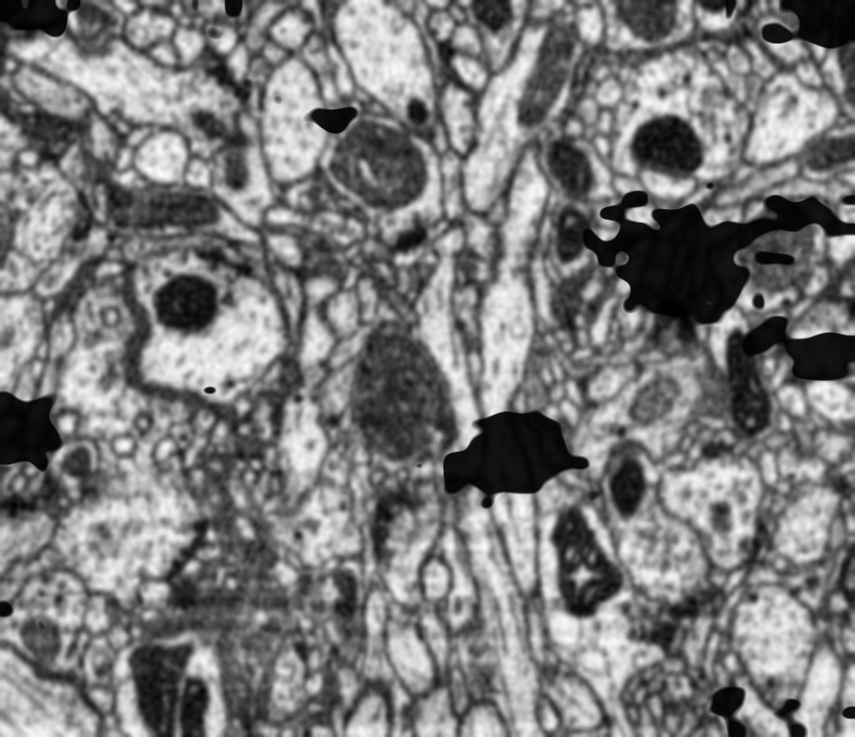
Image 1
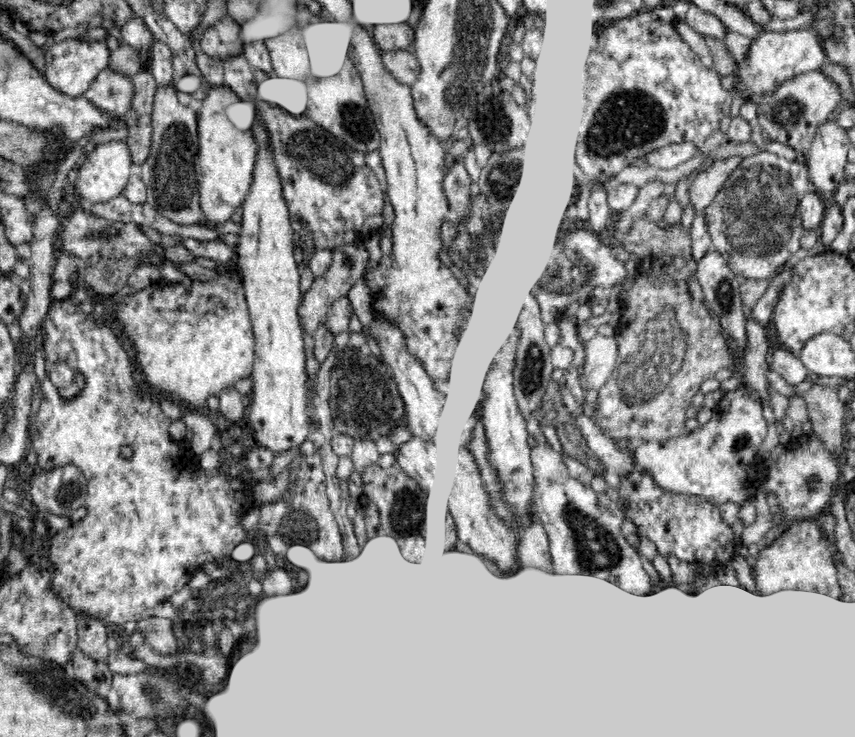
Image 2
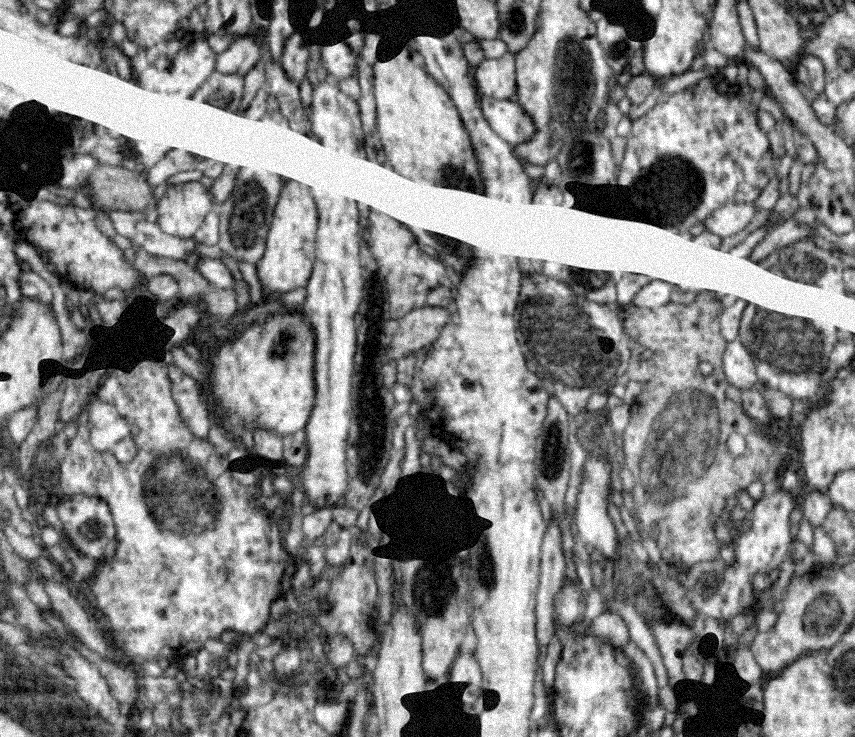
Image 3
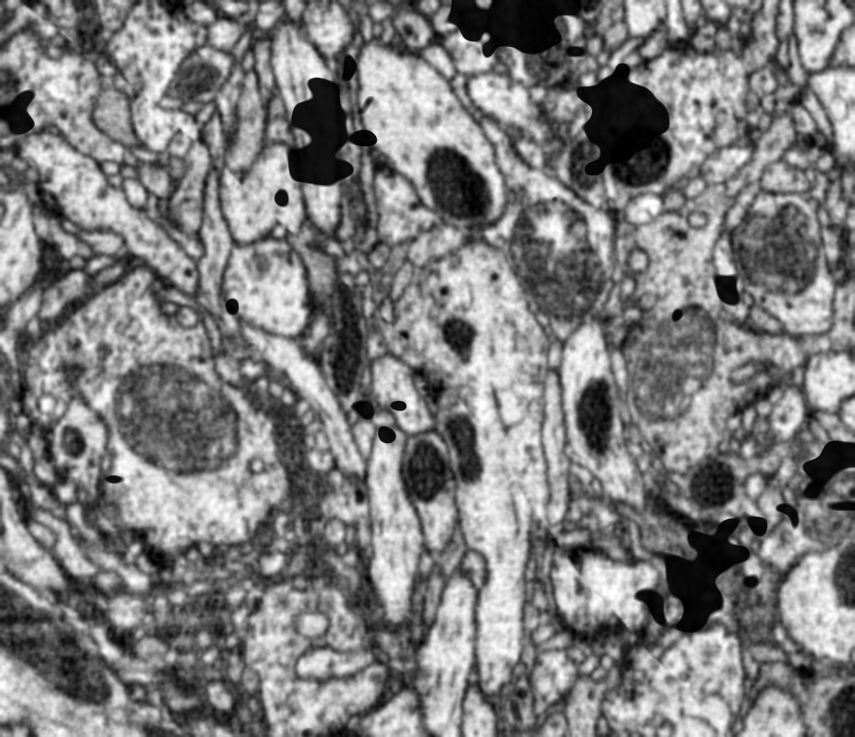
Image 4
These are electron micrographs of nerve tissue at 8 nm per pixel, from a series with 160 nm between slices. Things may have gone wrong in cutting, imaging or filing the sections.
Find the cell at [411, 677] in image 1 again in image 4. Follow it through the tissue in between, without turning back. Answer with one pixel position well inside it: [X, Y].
[478, 724]

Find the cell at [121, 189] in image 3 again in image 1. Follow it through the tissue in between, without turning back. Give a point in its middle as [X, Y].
[53, 98]

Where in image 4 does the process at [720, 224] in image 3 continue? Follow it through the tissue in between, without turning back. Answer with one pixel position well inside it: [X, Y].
[723, 164]

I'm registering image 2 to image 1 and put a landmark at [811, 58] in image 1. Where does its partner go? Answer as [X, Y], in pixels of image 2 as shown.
[775, 11]

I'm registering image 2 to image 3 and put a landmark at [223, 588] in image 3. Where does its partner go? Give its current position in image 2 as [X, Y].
[197, 526]

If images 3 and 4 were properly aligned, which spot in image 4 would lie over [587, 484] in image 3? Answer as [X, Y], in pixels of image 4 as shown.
[583, 417]

